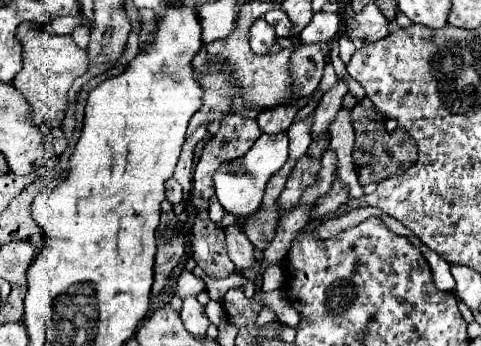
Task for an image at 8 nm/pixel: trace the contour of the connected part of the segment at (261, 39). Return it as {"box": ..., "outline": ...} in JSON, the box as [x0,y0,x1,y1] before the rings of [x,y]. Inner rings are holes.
{"box":[248,19,276,55],"outline":[[[256,19],[256,21],[252,23],[248,35],[250,35],[250,47],[252,47],[252,51],[258,53],[258,55],[266,55],[268,49],[270,49],[270,45],[272,45],[274,39],[276,39],[274,29],[272,29],[264,19]]]}

